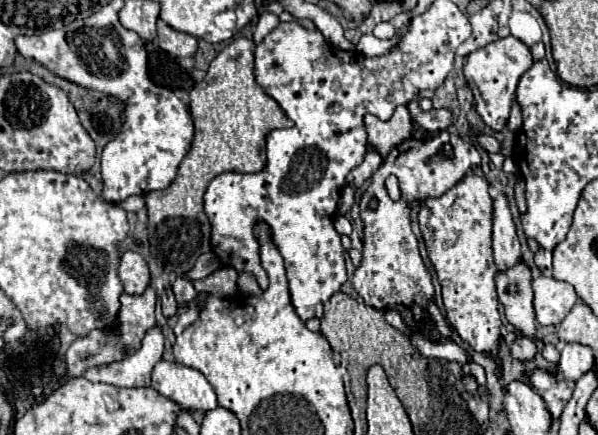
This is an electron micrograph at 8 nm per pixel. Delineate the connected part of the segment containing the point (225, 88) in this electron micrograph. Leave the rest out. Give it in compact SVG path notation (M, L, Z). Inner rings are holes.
M237 37L211 61L203 81L196 83L189 92L189 109L195 123L191 151L181 161L175 181L165 191L151 191L145 195L151 253L167 271L175 271L179 277L193 267L197 255L211 251L211 225L203 213L203 193L209 181L219 173L237 171L239 167L247 167L247 173L261 171L267 161L267 133L293 126L279 103L257 85L253 75L253 51L253 41Z

